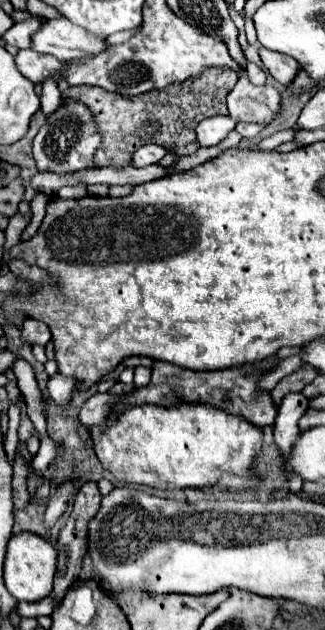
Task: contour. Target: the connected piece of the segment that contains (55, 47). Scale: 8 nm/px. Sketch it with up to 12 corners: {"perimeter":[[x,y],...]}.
{"perimeter":[[66,18],[46,20],[32,50],[68,62],[98,54],[106,40],[90,38]]}

